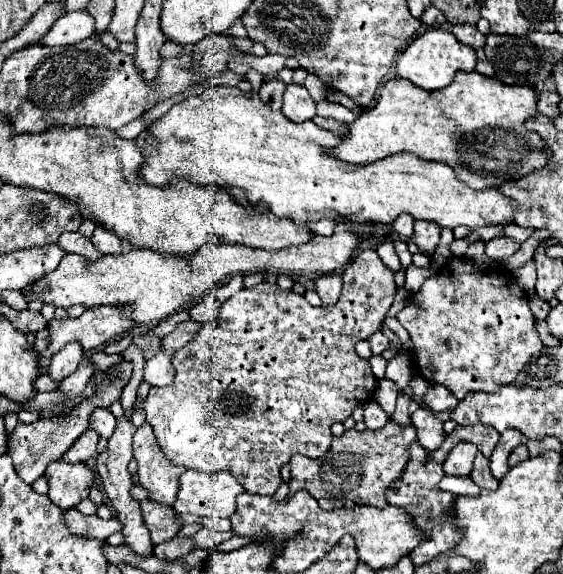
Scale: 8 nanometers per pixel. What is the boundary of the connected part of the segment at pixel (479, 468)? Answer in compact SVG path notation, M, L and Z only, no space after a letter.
M482 454L476 456L476 460L474 460L474 470L472 470L470 478L472 478L480 488L484 488L484 490L496 490L496 488L498 488L498 482L496 482L496 480L492 478L492 474L490 474L490 460L484 458Z

